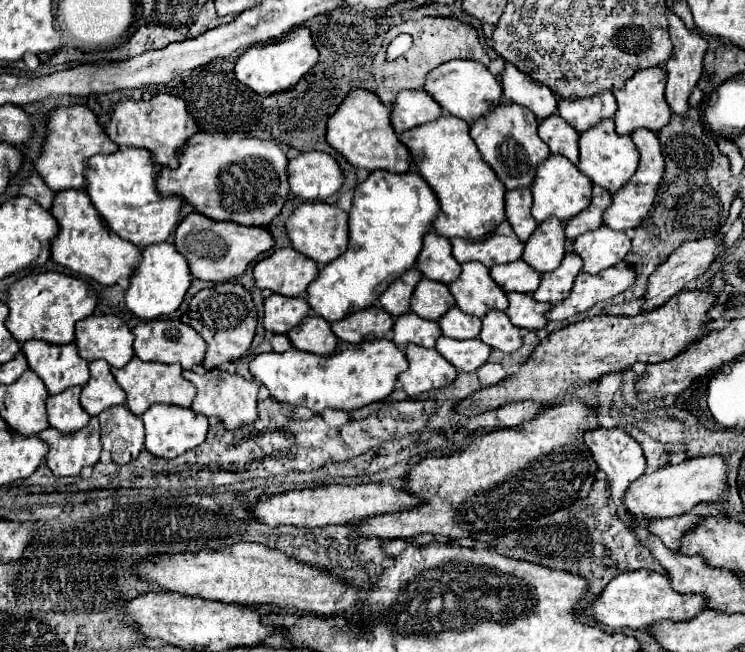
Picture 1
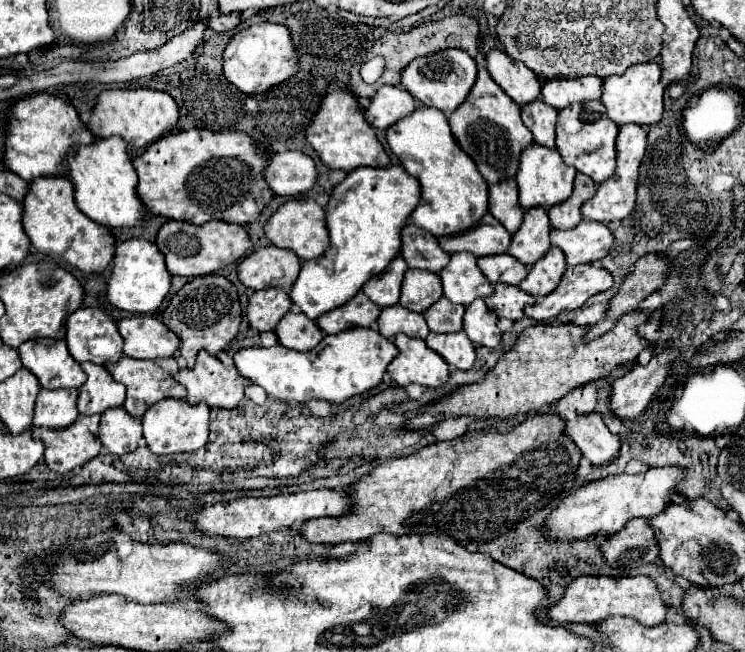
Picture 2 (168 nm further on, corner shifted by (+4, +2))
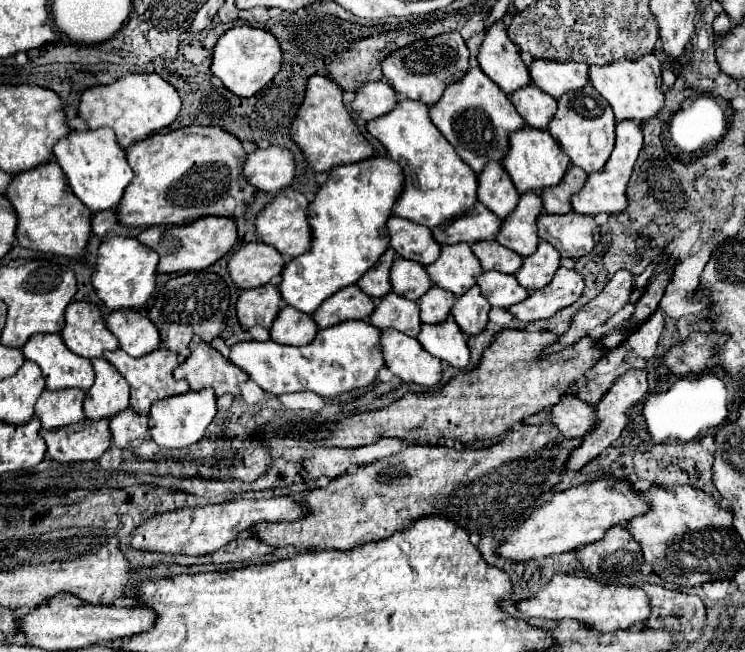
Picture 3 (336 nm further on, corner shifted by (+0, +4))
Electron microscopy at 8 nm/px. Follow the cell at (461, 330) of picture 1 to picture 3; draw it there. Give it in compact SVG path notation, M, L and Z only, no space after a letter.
M432 285L420 299L420 319L424 323L442 323L450 315L450 307L454 305L456 297L436 285Z

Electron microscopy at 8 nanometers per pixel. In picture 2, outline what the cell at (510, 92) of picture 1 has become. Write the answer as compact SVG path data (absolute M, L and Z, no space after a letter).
M492 49L490 53L486 53L486 61L488 61L490 77L518 105L532 103L532 101L536 101L540 97L542 83L538 81L536 73L532 73L528 67L524 67L524 63L512 61L500 49Z

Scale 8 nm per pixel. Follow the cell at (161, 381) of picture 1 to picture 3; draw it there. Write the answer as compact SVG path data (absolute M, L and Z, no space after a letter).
M164 347L152 351L144 357L138 357L138 359L130 357L122 349L104 351L104 359L110 361L120 371L120 375L128 381L128 385L130 385L130 407L140 415L148 415L150 405L154 401L160 401L160 399L166 399L166 397L172 397L172 395L180 395L180 393L186 393L190 389L188 383L176 381L172 377L172 371L178 367L178 359L176 359L176 353L172 353Z

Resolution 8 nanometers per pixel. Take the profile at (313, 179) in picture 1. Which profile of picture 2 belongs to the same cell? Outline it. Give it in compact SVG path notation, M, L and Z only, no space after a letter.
M284 151L270 155L264 177L276 195L296 197L316 185L318 169L310 155L302 151Z

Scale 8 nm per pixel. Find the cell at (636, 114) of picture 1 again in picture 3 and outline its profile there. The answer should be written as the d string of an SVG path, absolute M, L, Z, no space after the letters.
M652 53L636 61L618 59L616 63L608 63L608 65L590 65L590 83L610 103L616 115L616 121L628 119L628 121L640 123L648 117L654 117L664 105L660 61Z

